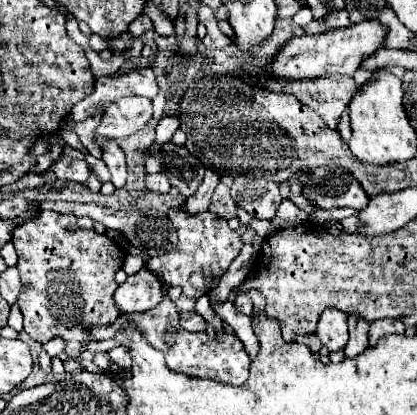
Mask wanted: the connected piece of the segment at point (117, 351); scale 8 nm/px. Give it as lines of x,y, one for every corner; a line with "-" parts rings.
115,347
109,351
109,357
111,361
123,369
123,371
129,371
131,369
131,355
127,355
127,347

